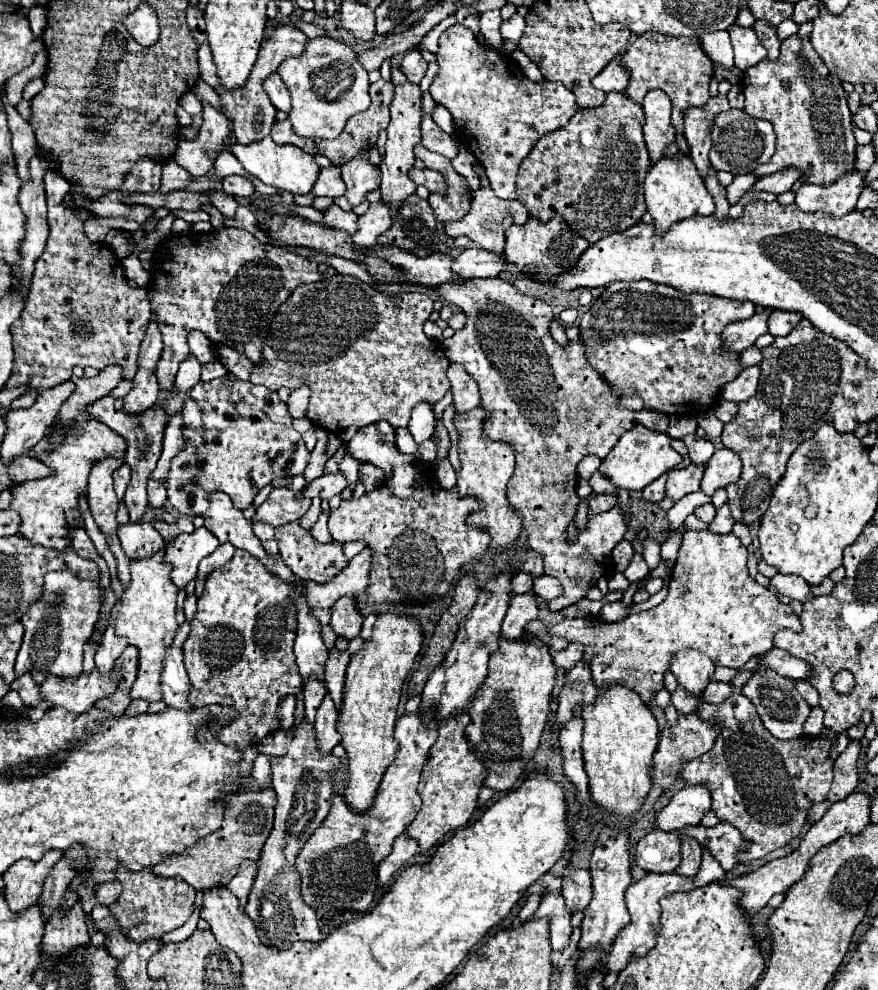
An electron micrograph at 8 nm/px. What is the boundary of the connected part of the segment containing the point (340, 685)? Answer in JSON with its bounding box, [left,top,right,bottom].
[324,649,350,711]

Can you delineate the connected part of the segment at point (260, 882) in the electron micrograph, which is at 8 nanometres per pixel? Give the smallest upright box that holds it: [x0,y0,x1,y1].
[244,721,340,951]

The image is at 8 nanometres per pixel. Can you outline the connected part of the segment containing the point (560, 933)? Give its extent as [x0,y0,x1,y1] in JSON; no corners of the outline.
[532,889,572,953]

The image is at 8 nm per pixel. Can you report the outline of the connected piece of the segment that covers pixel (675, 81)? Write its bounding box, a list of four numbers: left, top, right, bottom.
[622,31,714,133]

